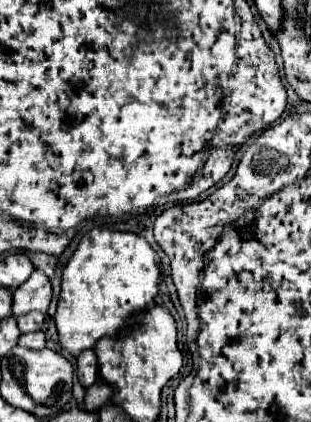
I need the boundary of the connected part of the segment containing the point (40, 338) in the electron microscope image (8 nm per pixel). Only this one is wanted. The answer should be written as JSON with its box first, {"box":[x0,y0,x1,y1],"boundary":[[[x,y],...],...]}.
{"box":[19,332,45,350],"boundary":[[[43,332],[21,334],[21,338],[19,338],[19,346],[23,346],[23,348],[31,348],[31,350],[43,350],[43,346],[45,346],[45,336],[43,336]]]}

